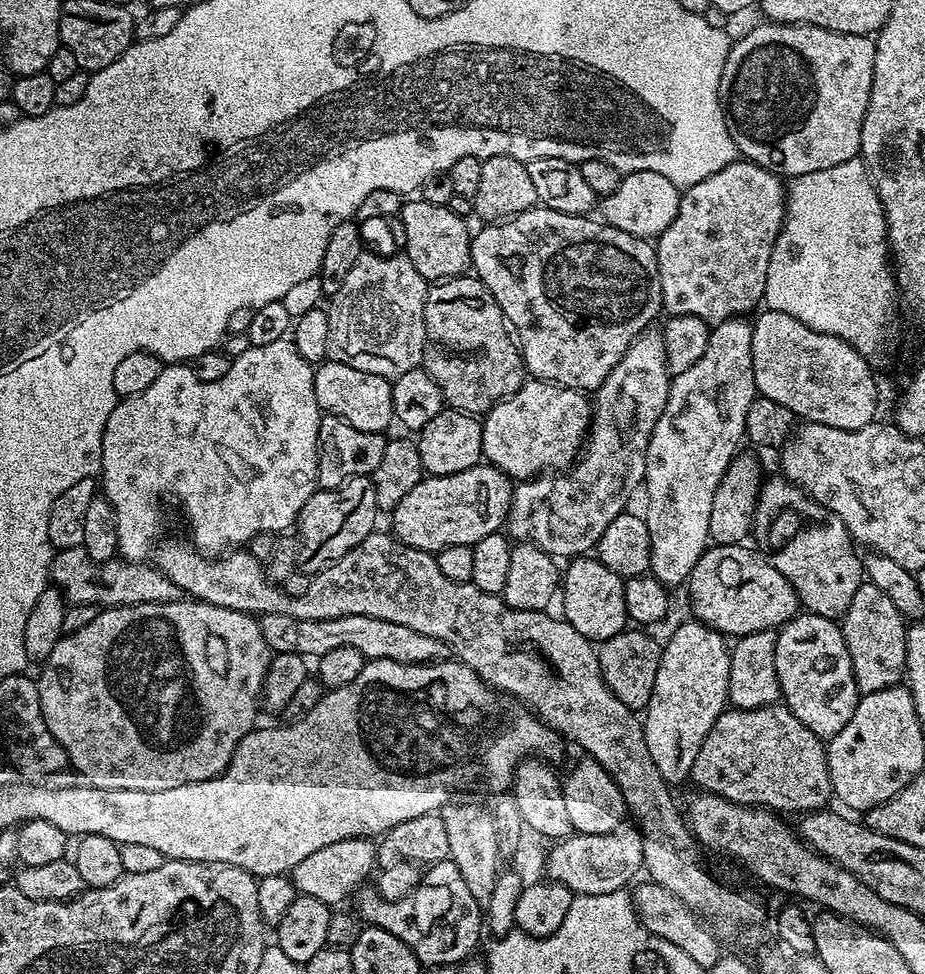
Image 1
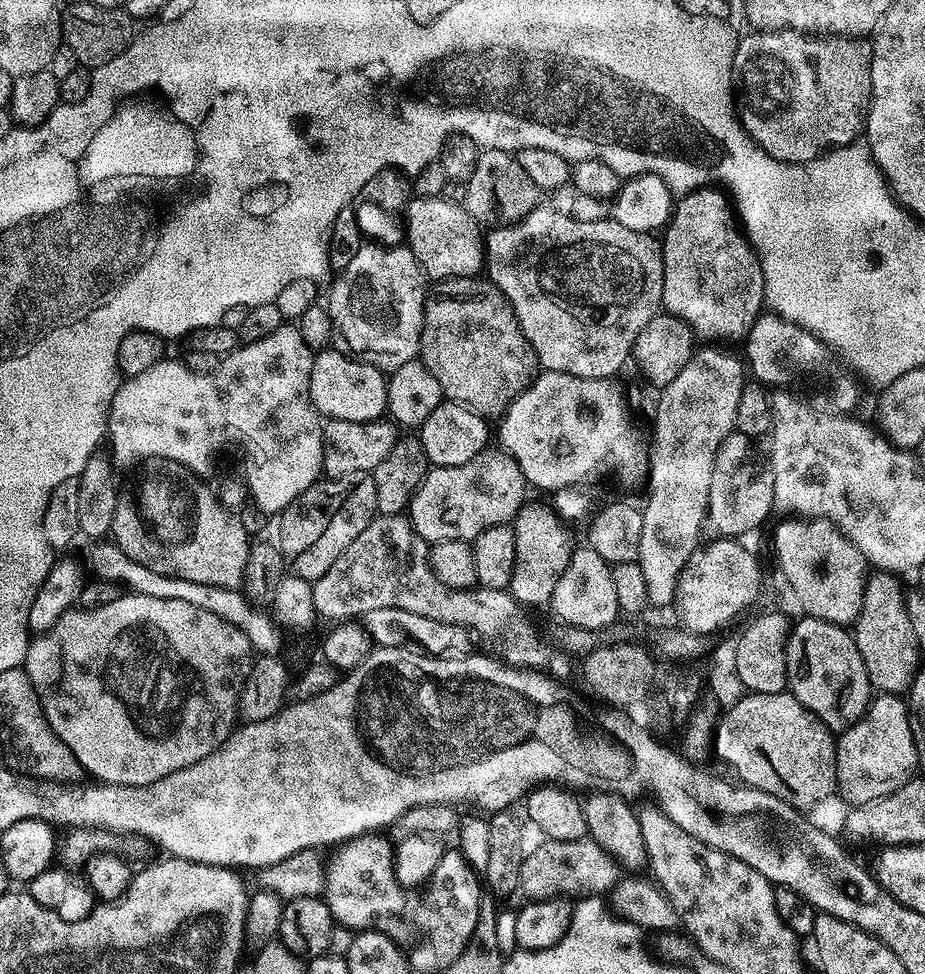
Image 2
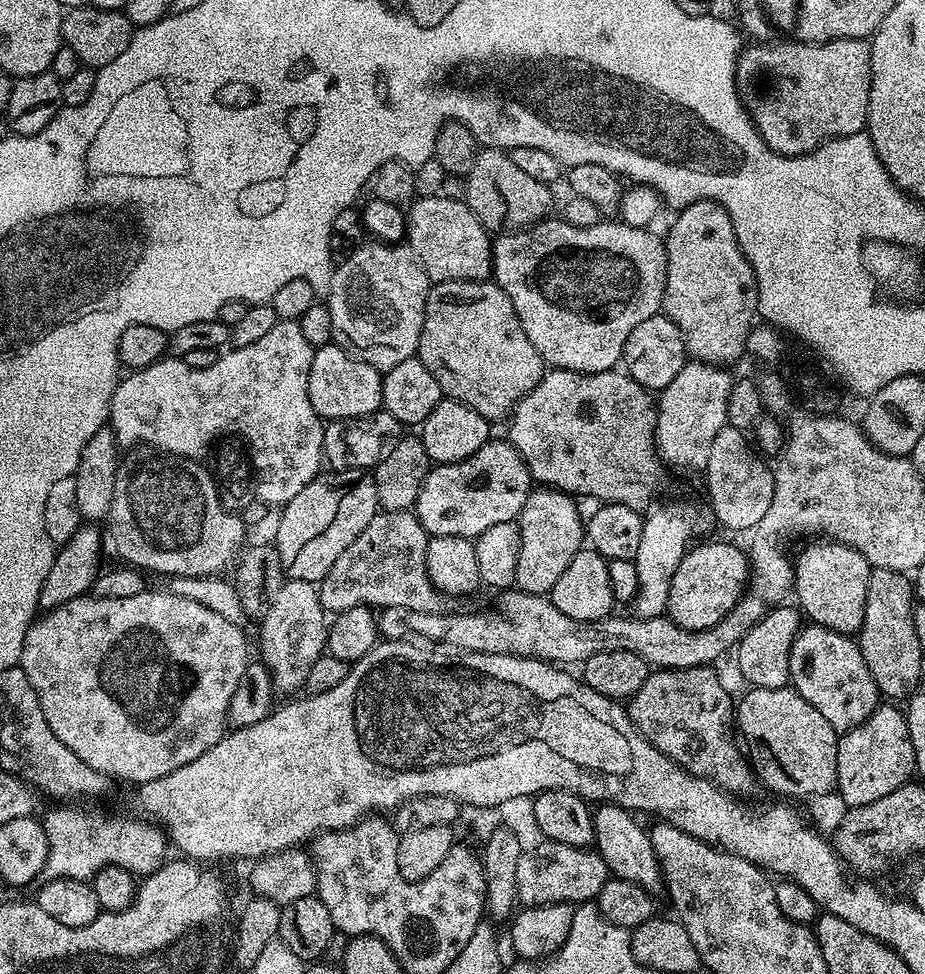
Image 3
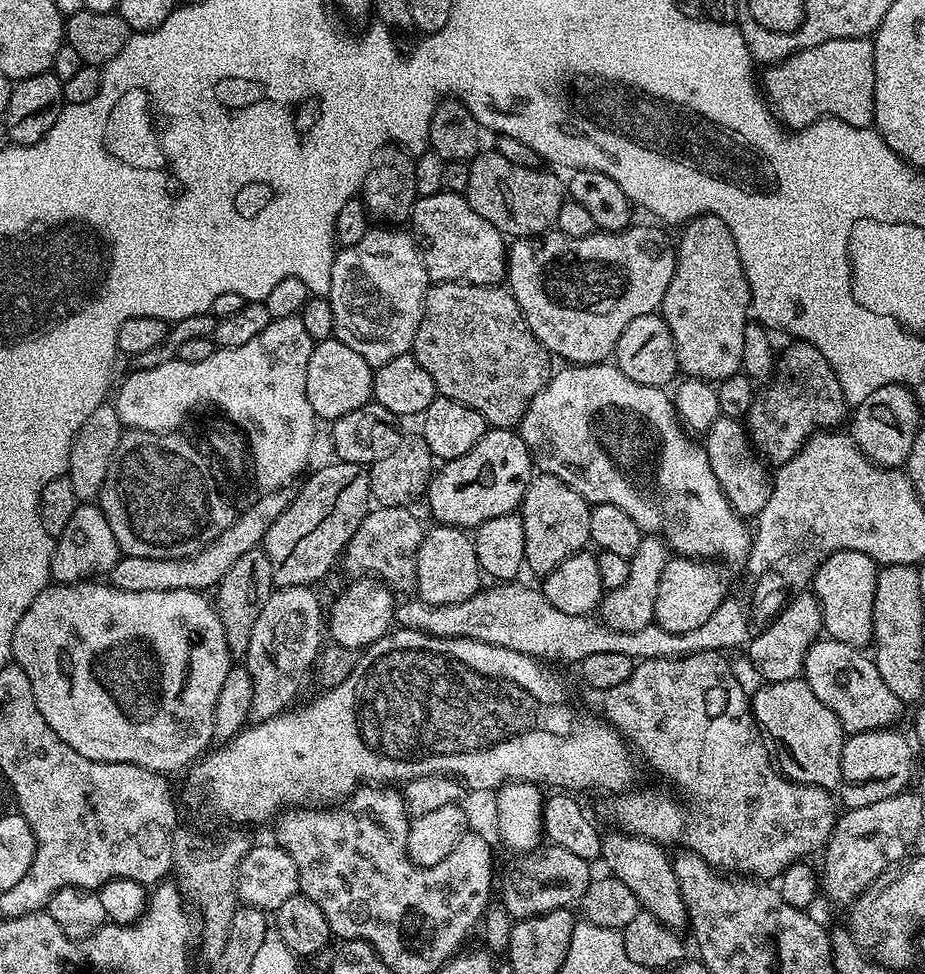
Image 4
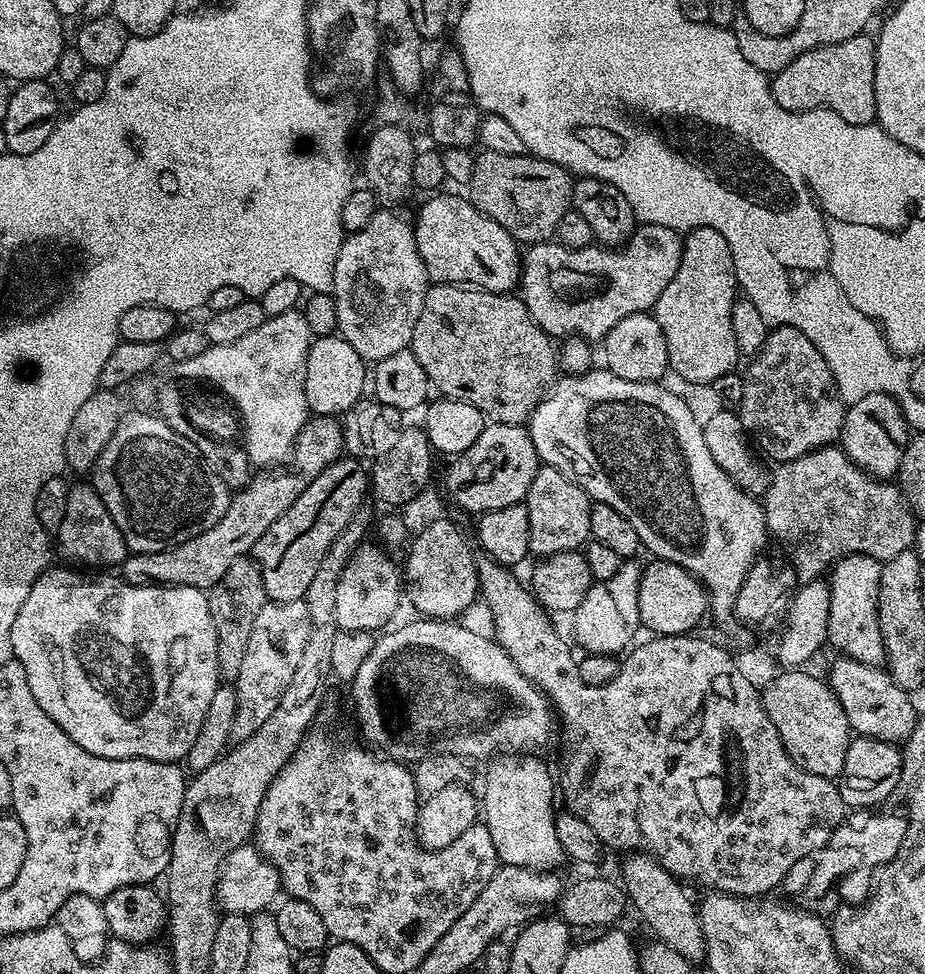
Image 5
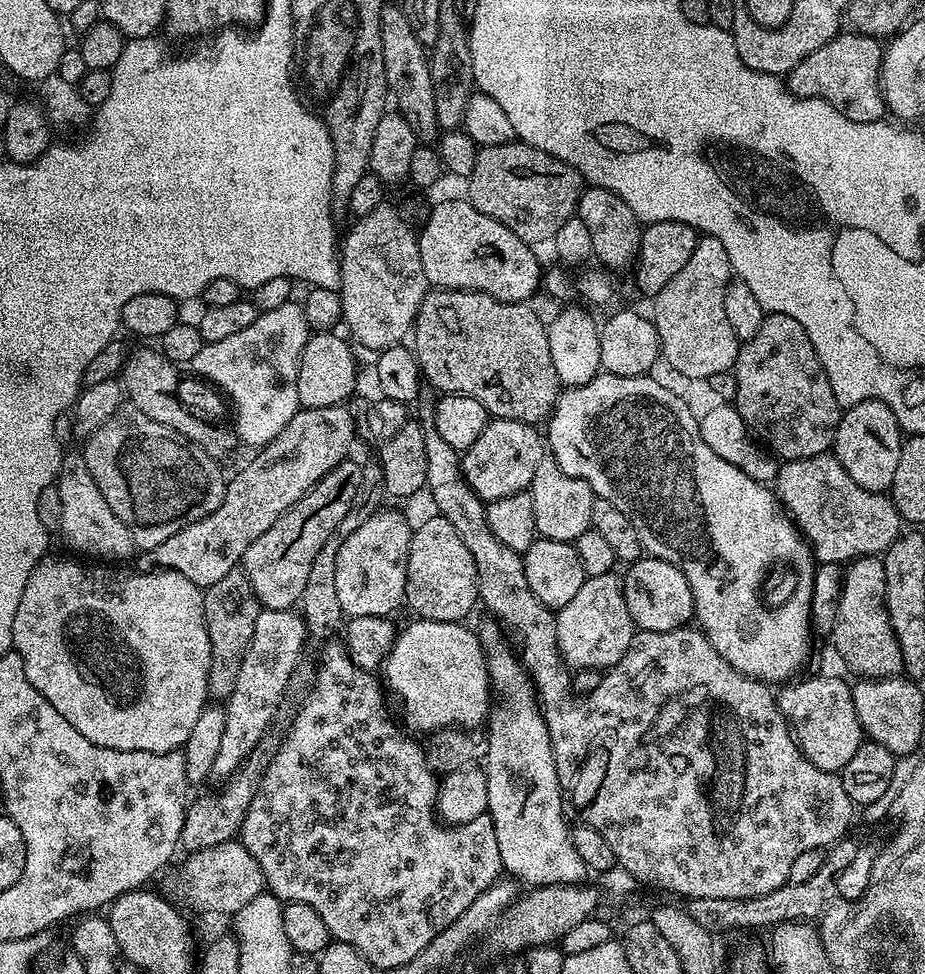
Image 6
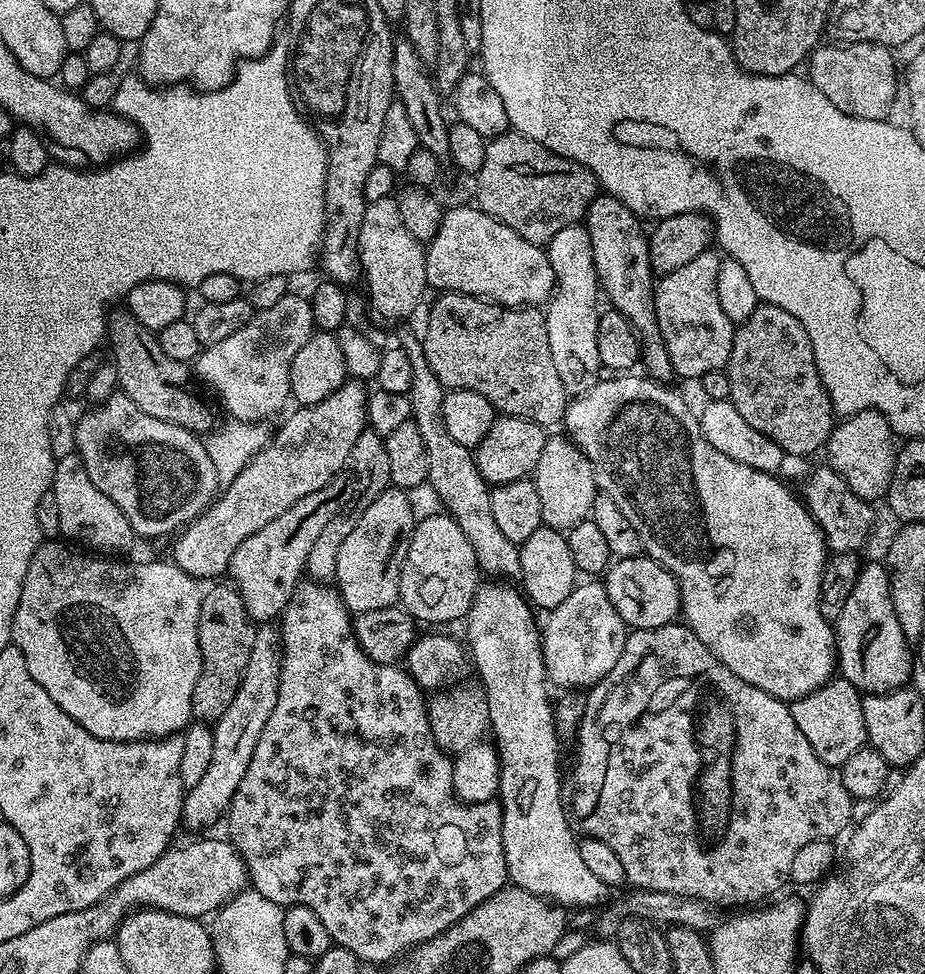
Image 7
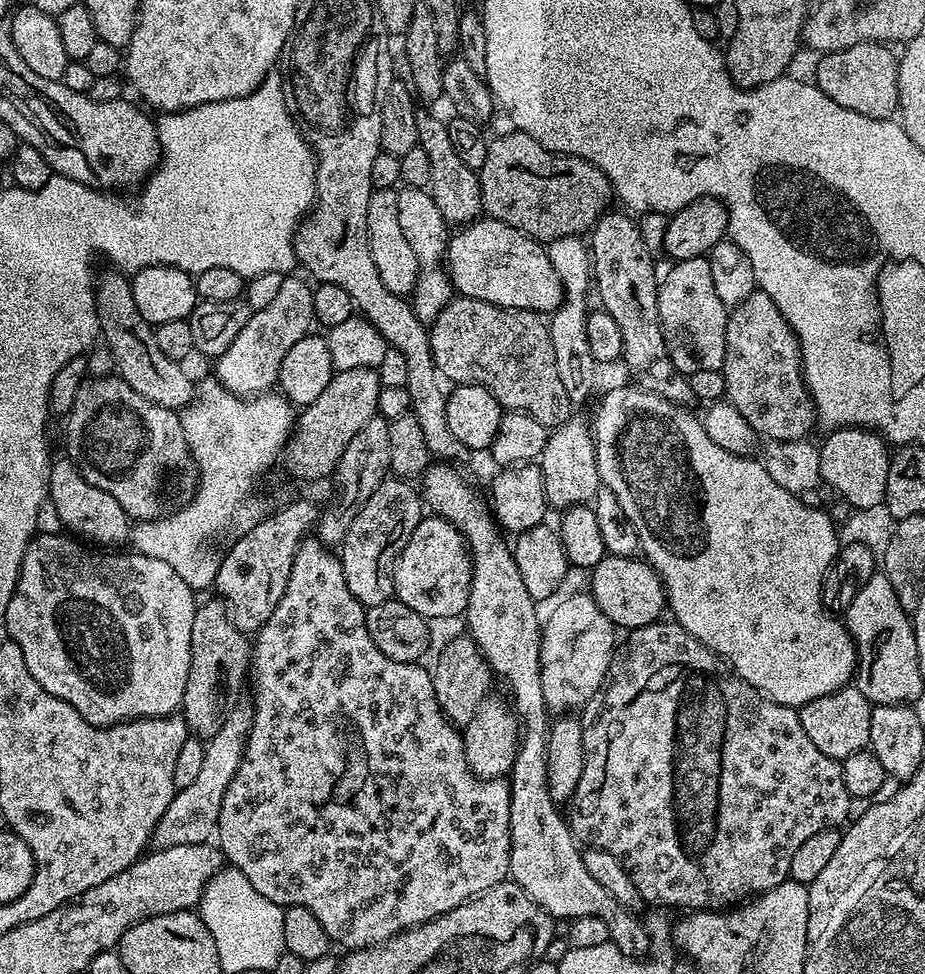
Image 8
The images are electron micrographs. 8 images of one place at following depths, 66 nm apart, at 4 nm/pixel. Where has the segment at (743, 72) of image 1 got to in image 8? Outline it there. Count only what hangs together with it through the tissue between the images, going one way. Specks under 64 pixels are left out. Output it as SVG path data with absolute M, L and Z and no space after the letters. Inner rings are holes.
M869 42L866 44L859 44L858 46L850 46L846 50L841 52L829 52L819 57L820 65L816 68L816 77L814 77L814 83L816 87L821 88L827 96L834 102L838 102L838 106L846 106L846 110L854 110L858 114L862 114L866 118L874 118L875 120L887 120L897 111L900 99L898 98L898 56L894 51L891 52L891 47L885 46L880 42Z

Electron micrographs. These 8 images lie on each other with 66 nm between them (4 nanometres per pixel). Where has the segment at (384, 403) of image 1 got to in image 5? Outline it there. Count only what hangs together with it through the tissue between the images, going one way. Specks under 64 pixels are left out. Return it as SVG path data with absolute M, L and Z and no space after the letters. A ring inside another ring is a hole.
M338 334L317 336L306 358L306 402L309 413L315 416L343 417L366 392L366 362ZM365 368L365 372L364 372Z

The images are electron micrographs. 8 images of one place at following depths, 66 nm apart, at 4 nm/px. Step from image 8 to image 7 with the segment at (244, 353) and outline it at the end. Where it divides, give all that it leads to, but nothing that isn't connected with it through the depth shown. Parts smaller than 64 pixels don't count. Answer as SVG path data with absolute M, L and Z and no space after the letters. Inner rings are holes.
M289 294L275 306L259 309L250 322L246 322L242 330L234 330L230 338L207 345L194 361L194 372L220 395L221 402L228 407L229 417L264 422L284 403L289 403L290 362L294 362L294 354L306 346L312 335L314 325L307 299Z

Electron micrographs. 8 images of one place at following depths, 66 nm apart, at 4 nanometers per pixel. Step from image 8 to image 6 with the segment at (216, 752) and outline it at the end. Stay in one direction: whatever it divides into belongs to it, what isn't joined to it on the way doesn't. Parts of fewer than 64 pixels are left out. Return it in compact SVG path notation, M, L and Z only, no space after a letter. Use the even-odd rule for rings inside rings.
M264 608L258 614L258 622L254 622L254 638L250 638L250 646L246 650L246 658L242 658L242 670L238 670L238 683L234 685L234 694L230 694L226 701L226 731L222 733L222 750L218 750L218 762L214 762L212 776L227 778L236 773L248 759L250 753L256 749L261 740L265 739L268 727L280 708L280 699L292 680L292 671L300 660L300 651L306 641L306 629L303 615L292 610L270 610Z

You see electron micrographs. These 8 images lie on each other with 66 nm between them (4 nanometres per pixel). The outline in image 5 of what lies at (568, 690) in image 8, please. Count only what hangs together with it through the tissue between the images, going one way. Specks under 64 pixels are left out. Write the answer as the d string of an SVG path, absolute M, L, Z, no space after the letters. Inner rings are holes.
M636 558L625 559L614 578L595 581L586 598L582 598L576 611L571 613L572 632L576 635L577 642L584 647L585 653L607 656L620 654L637 639L636 631L641 631L642 628L638 614L638 586L644 573L644 568L638 561Z

